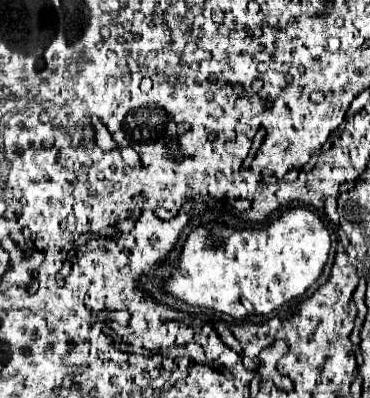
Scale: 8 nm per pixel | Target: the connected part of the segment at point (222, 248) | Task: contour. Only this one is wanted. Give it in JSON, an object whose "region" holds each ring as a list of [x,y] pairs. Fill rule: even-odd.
{"region":[[[293,208],[261,230],[231,230],[223,224],[195,228],[183,244],[179,268],[165,290],[191,306],[213,308],[233,318],[245,318],[251,308],[269,314],[303,294],[321,274],[329,256],[329,230],[305,208]]]}

